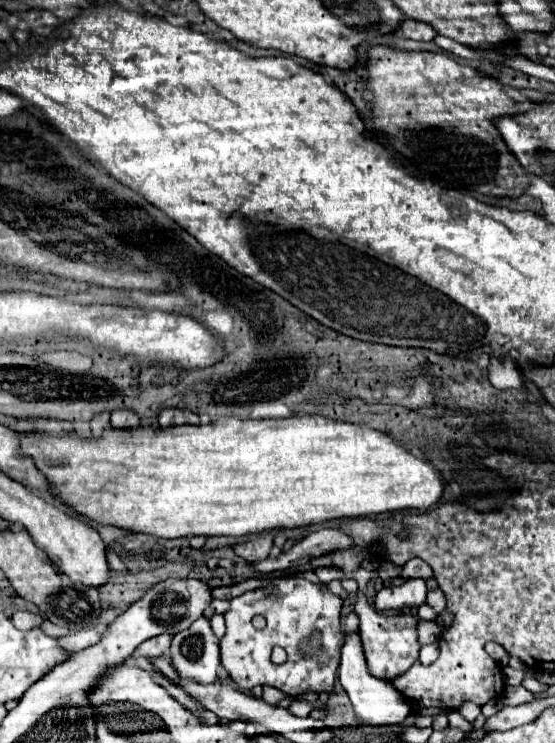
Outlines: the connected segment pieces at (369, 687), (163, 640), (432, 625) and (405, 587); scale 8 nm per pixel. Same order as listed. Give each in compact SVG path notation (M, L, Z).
M357 631L345 635L345 643L343 643L343 649L341 649L339 681L341 681L343 689L347 691L347 695L351 699L353 713L367 723L401 723L409 715L407 697L403 697L397 689L393 689L393 685L389 681L381 681L381 679L375 679L375 677L369 675L367 663L365 663L365 657L363 657L361 637L359 637Z
M163 633L163 635L153 637L153 639L145 641L143 645L139 645L139 653L145 655L145 657L157 657L161 653L167 653L169 645L171 645L171 635Z
M419 621L419 643L427 645L427 643L437 643L439 635L441 635L441 627L437 625L437 621Z
M409 579L401 587L385 587L375 597L375 609L403 609L419 607L425 603L427 585L423 579Z

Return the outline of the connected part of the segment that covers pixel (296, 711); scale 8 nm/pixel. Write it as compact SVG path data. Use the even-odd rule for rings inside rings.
M295 701L291 707L289 707L289 711L293 713L293 715L299 715L299 717L309 717L309 713L313 711L313 709L327 709L327 705L325 703L307 703L307 701Z

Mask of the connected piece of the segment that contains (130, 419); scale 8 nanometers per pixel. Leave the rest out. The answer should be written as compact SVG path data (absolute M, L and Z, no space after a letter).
M115 409L111 413L111 425L117 429L127 429L127 427L137 427L139 425L139 415L131 409Z

